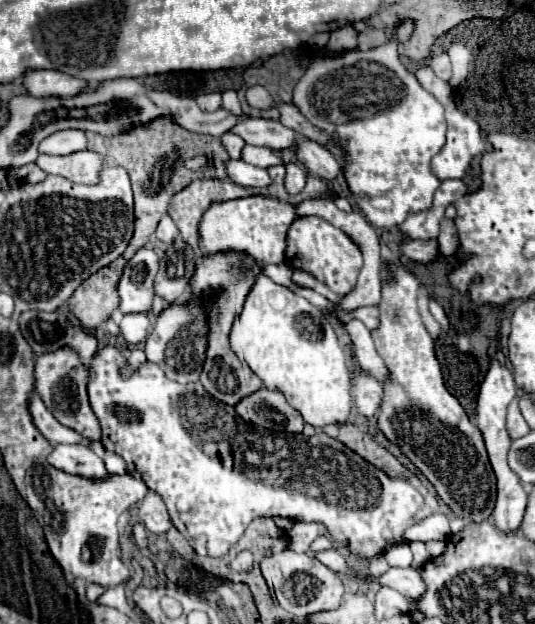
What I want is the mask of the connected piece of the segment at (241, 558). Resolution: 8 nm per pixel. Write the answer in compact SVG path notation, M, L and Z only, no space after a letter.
M240 551L236 559L230 563L232 571L250 571L254 565L254 555L250 551Z

